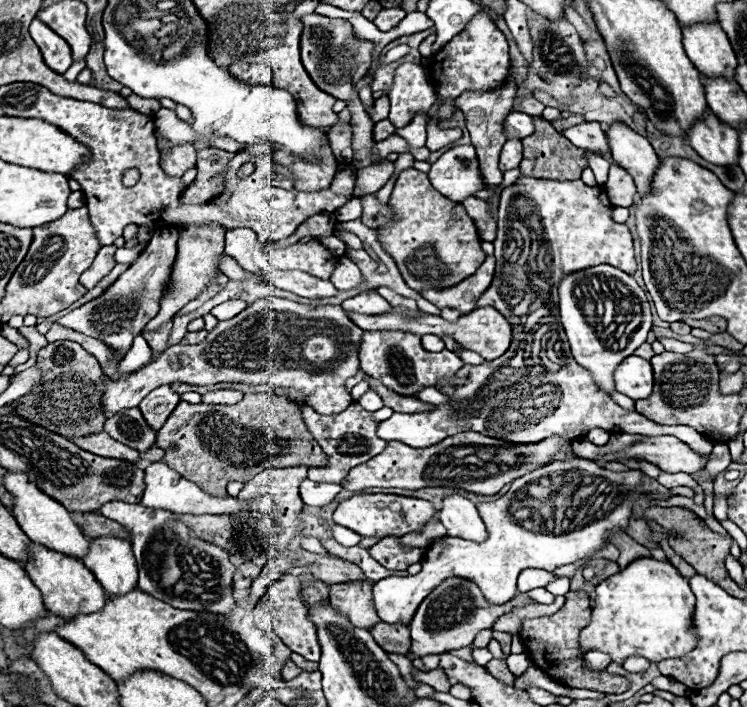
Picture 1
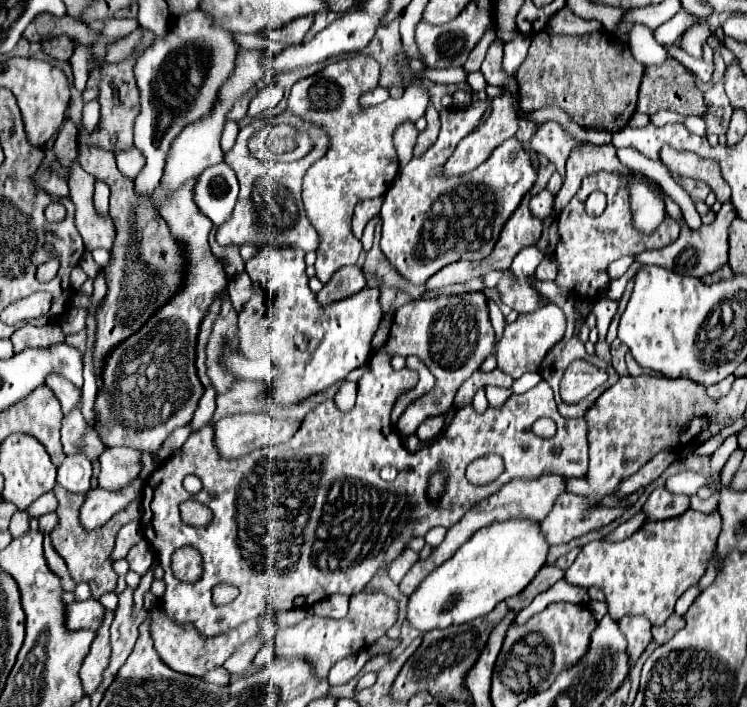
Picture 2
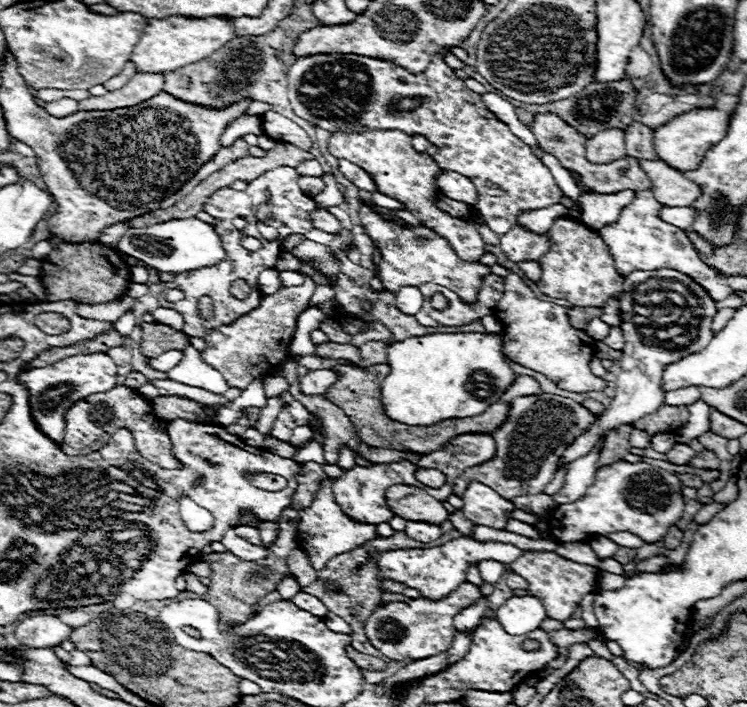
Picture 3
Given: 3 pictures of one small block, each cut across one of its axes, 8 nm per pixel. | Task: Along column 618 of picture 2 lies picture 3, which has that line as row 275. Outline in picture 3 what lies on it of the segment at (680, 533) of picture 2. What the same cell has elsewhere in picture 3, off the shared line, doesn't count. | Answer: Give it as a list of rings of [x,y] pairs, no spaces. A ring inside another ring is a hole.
[[[560,216],[552,222],[548,230],[550,250],[540,256],[542,278],[538,280],[538,288],[542,294],[552,298],[568,300],[574,306],[598,306],[606,304],[610,298],[618,298],[622,294],[622,276],[614,268],[614,258],[610,248],[602,242],[596,230],[588,228],[582,220]]]

